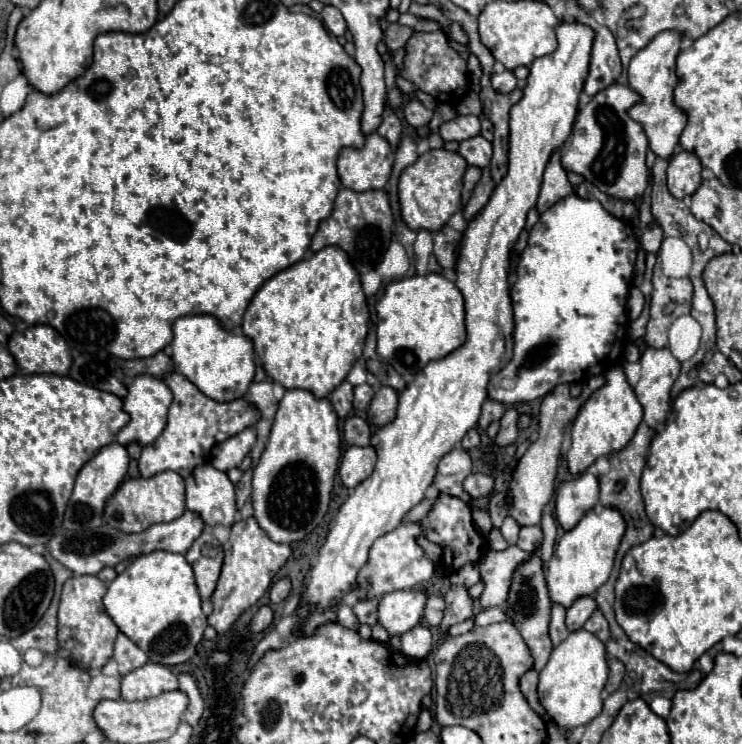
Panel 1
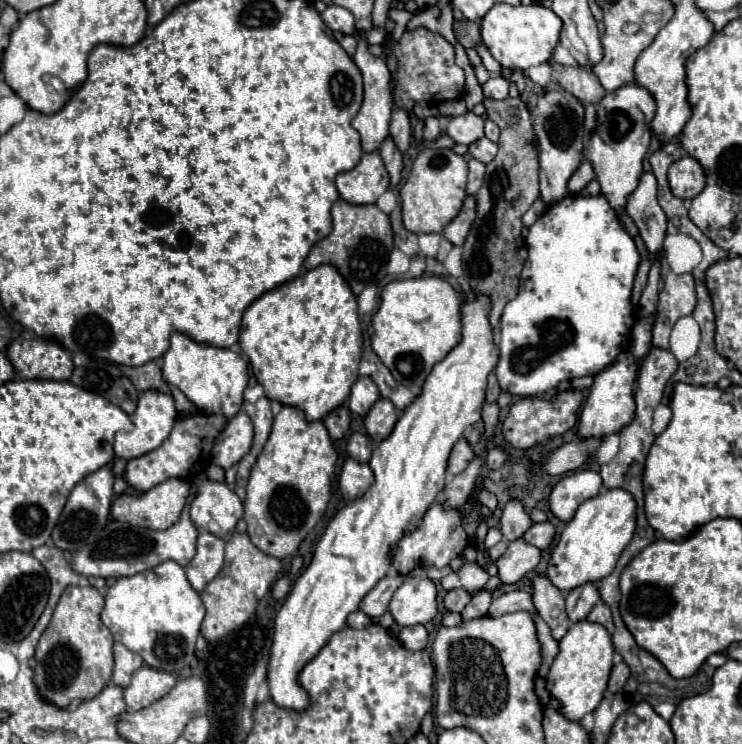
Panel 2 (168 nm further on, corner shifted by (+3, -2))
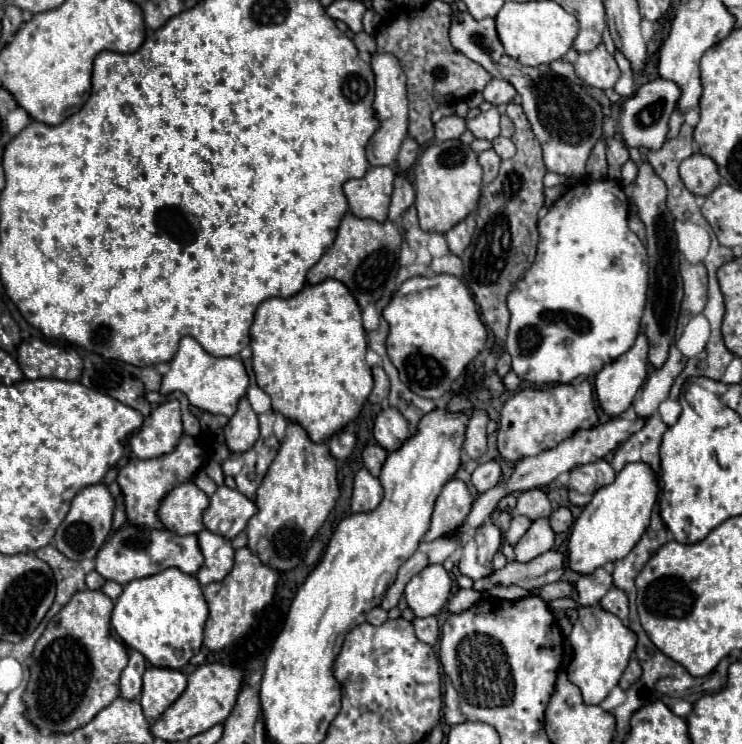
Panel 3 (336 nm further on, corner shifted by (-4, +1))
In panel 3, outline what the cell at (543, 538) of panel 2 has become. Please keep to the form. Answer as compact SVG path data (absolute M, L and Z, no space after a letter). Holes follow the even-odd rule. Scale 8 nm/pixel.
M559 508L549 516L549 524L551 524L553 532L559 534L559 532L565 532L573 524L573 516L567 508Z

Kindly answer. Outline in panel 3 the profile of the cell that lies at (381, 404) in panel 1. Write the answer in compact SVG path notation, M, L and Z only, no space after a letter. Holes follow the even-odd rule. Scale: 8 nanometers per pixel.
M387 406L377 414L373 434L377 444L381 444L387 452L391 452L397 450L401 446L401 440L407 440L411 432L409 422L403 418L403 414L397 408Z

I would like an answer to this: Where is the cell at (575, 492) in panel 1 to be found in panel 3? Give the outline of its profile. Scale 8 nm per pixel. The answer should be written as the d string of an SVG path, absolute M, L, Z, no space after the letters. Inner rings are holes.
M597 460L593 464L585 464L581 468L575 468L569 474L569 500L575 506L585 506L593 498L593 494L611 484L615 480L615 472L605 460Z

